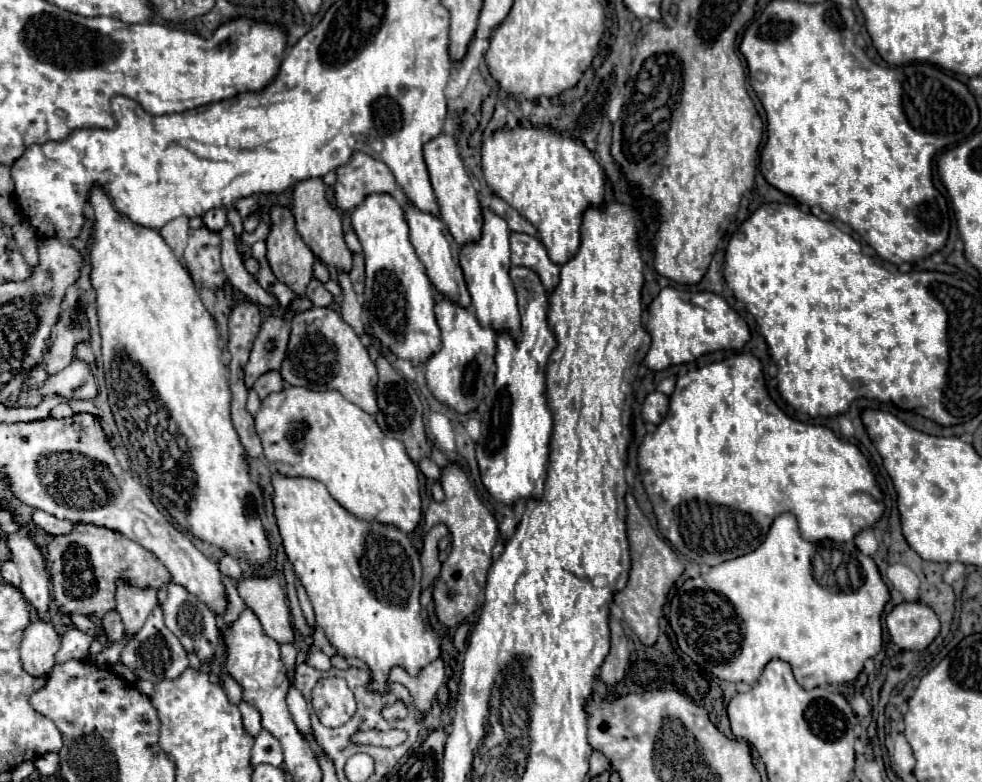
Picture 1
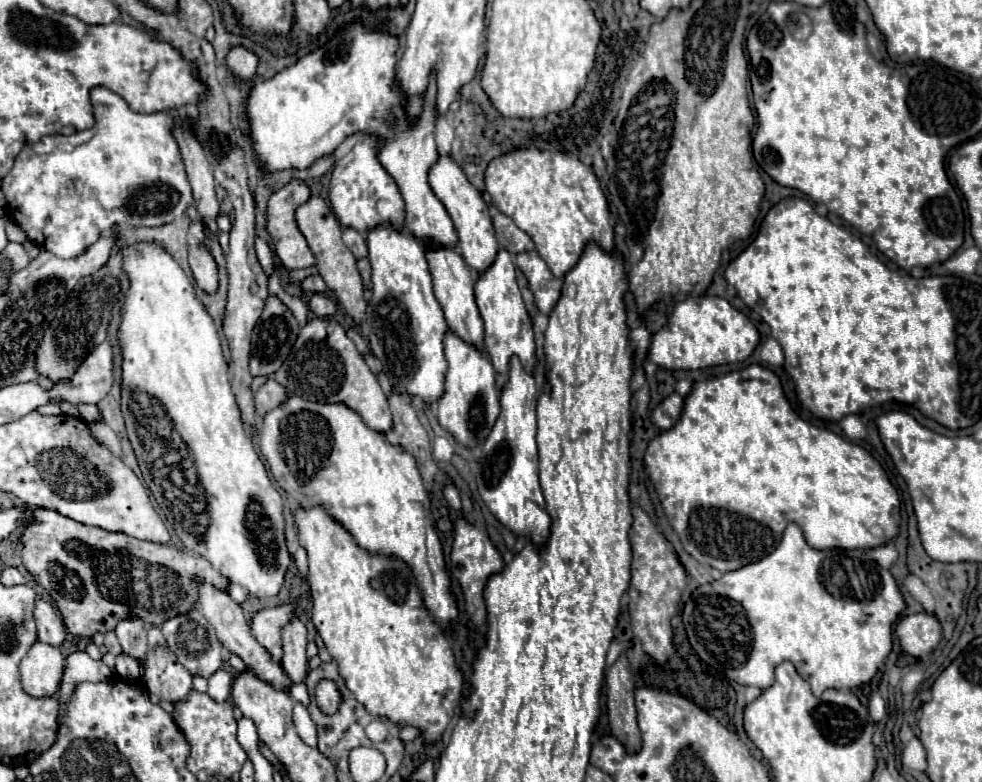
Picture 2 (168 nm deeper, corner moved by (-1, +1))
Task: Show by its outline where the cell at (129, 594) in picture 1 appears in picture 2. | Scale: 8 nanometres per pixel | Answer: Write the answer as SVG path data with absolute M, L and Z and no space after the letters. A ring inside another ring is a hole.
M126 618L116 626L116 636L122 644L124 654L132 656L140 664L146 660L148 640L146 640L146 624L138 618Z

